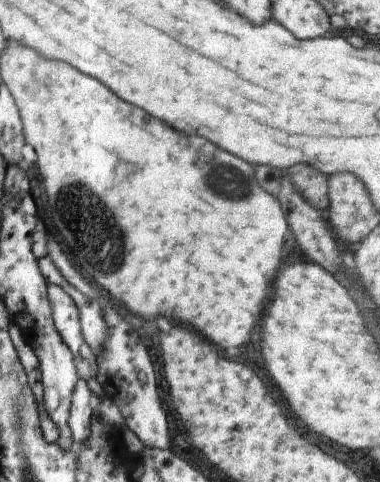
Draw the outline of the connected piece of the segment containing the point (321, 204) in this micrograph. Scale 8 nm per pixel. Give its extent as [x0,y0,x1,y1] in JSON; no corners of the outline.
[286,163,328,212]

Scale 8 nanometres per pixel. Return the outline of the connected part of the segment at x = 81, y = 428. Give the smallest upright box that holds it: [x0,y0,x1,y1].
[68,379,94,448]

